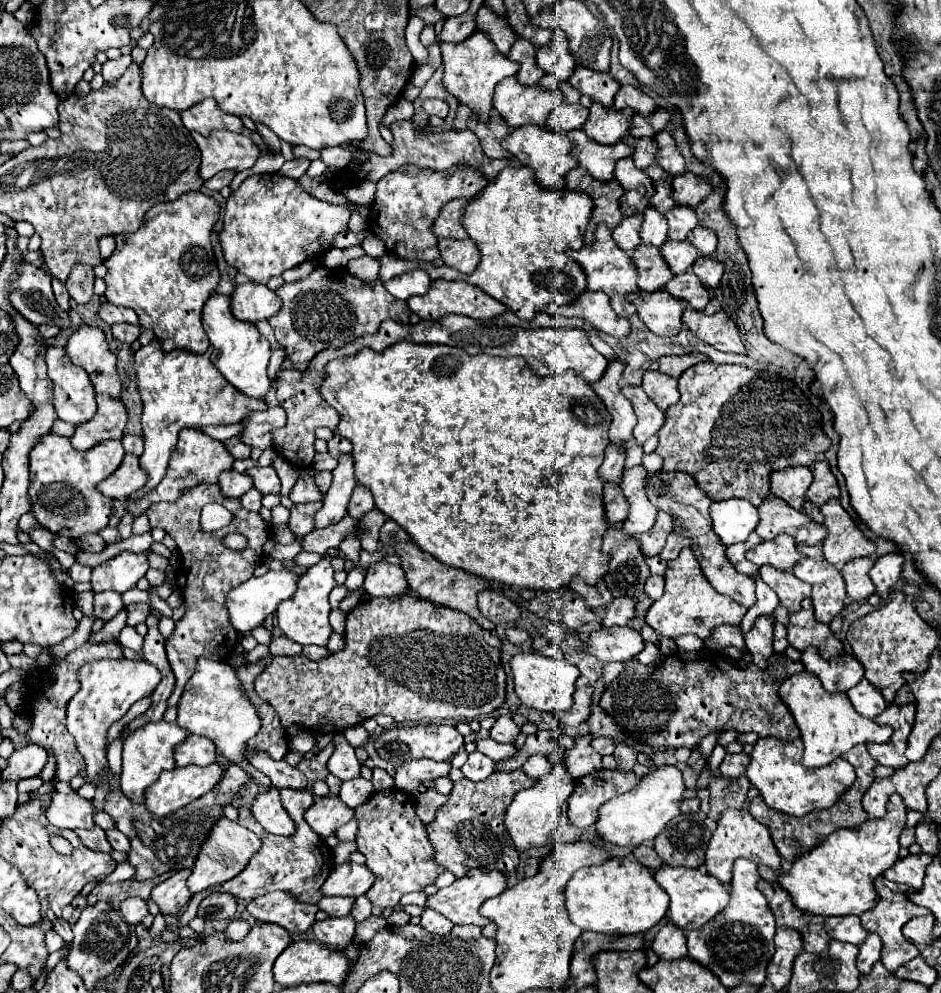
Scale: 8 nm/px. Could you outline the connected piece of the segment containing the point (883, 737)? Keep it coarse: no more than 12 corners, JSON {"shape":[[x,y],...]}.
{"shape":[[807,671],[779,687],[805,745],[825,767],[859,743],[887,743],[889,725],[859,715],[847,693]]}

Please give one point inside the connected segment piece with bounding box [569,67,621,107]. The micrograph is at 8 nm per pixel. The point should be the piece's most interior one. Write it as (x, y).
(600, 86)

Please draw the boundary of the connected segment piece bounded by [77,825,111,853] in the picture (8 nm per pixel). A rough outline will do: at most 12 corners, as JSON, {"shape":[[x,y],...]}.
{"shape":[[101,827],[77,831],[77,835],[93,851],[111,851]]}

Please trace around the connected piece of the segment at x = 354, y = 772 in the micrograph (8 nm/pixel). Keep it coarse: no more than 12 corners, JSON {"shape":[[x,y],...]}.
{"shape":[[343,735],[327,761],[331,775],[341,781],[359,777],[359,759]]}

